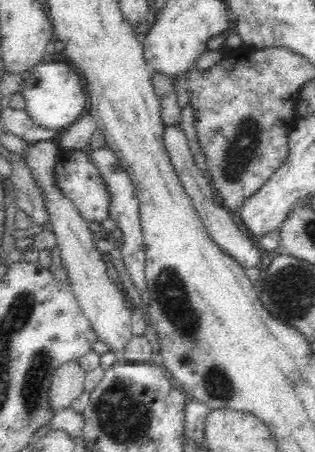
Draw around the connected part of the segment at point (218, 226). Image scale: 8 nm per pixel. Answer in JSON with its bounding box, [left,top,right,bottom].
[162,123,264,269]

